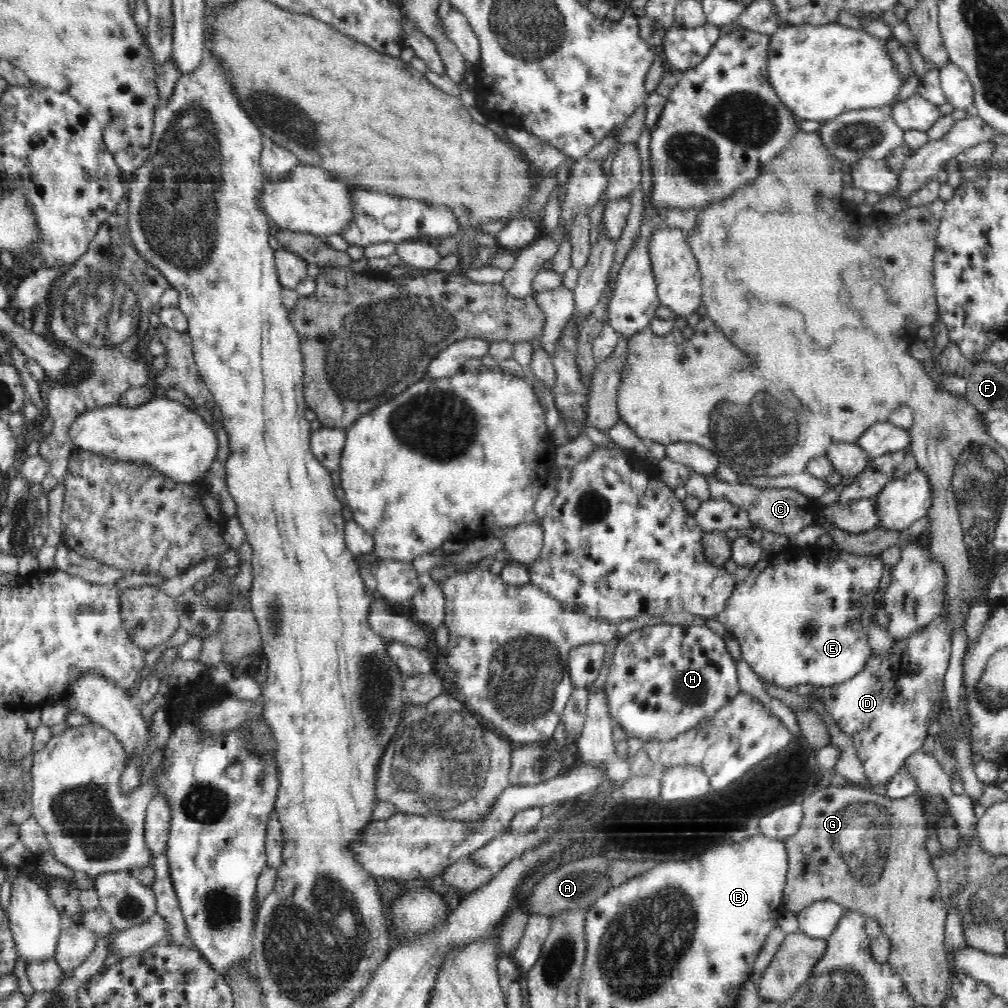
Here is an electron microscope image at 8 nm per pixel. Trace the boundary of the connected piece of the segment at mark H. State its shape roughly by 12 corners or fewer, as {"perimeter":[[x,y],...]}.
{"perimeter":[[653,624],[619,637],[615,725],[672,741],[741,691],[721,631]]}

